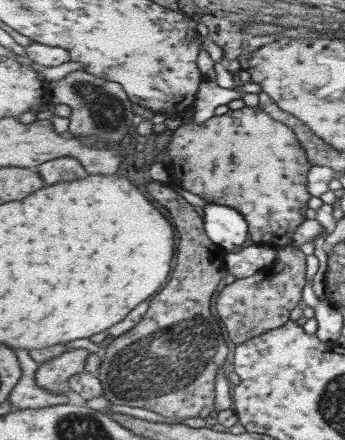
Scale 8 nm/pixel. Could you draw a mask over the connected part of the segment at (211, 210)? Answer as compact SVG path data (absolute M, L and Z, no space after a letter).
M206 202L203 211L206 233L226 252L239 251L239 246L247 242L250 228L239 211L215 202Z

